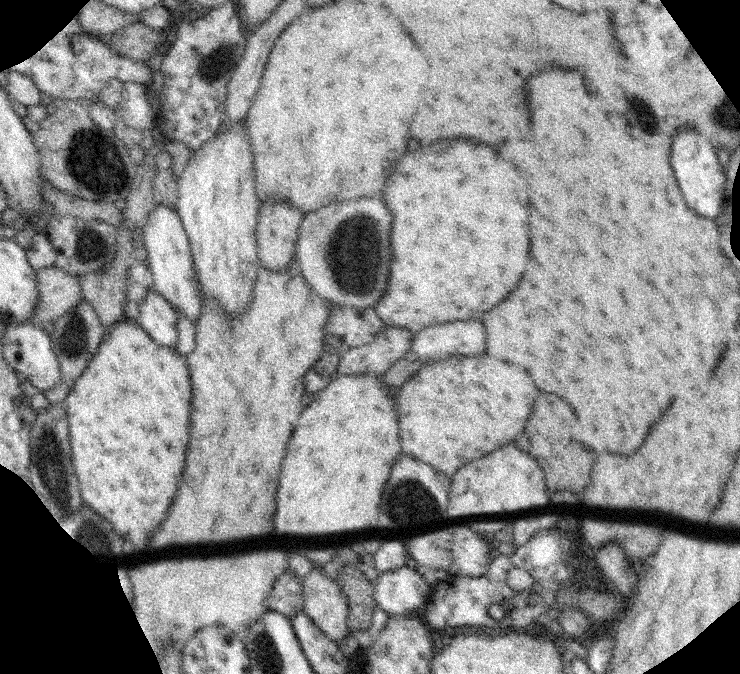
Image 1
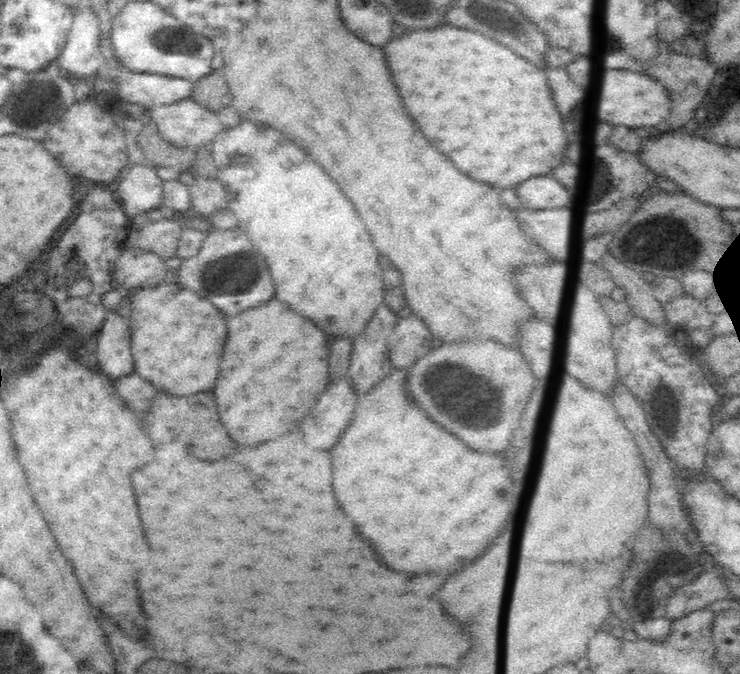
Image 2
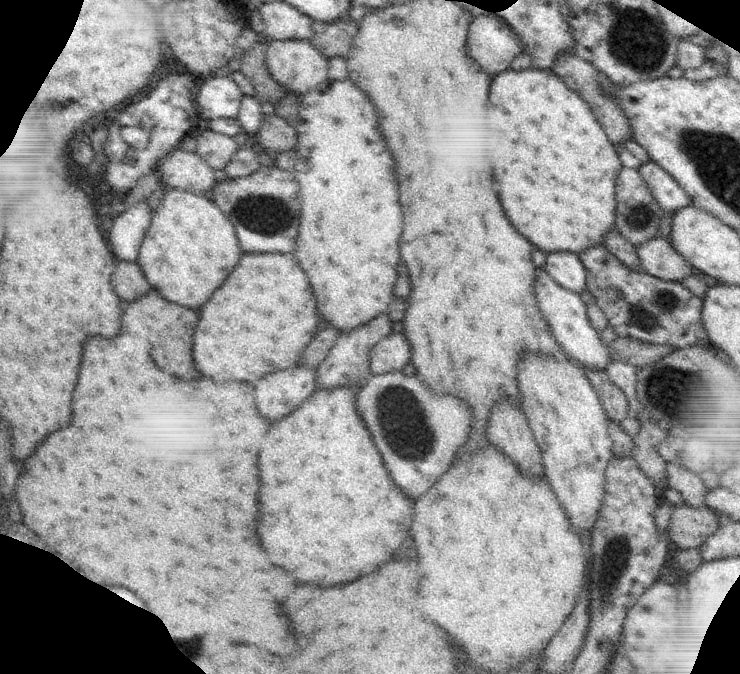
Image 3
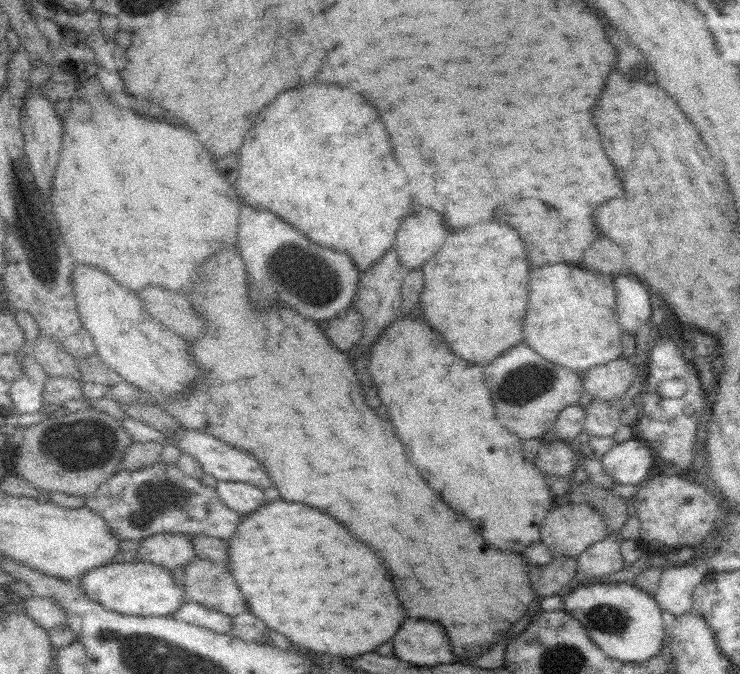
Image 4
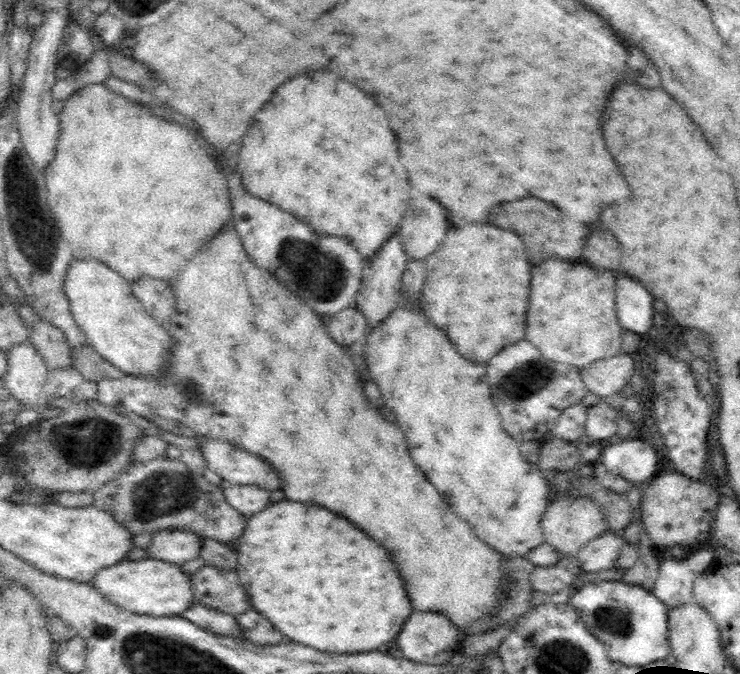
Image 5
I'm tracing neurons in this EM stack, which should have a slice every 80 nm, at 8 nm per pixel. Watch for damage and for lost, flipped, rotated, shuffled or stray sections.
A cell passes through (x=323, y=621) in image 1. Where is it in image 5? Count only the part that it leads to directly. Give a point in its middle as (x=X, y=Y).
(x=568, y=524)

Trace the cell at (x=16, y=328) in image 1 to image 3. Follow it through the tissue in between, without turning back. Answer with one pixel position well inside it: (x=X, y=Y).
(x=670, y=195)

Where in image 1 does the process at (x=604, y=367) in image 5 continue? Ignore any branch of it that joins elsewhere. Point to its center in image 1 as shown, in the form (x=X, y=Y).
(x=471, y=554)

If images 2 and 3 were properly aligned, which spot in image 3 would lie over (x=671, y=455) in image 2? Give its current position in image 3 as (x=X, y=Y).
(x=602, y=589)

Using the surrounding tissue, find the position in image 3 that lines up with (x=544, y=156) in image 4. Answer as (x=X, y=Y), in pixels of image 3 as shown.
(x=128, y=403)

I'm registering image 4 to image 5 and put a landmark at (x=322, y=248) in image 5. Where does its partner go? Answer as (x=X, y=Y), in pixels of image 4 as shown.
(x=322, y=248)

